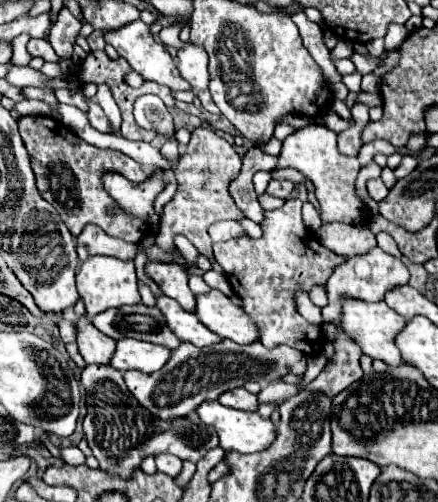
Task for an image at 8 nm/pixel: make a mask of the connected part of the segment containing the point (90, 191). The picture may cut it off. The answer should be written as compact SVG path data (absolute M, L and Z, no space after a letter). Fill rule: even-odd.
M23 116L19 120L19 130L21 130L23 142L27 144L27 152L31 158L31 166L35 170L37 188L41 196L49 204L55 206L55 210L59 212L59 216L63 218L63 222L67 224L73 236L79 236L87 224L95 224L103 228L107 234L115 238L123 238L127 242L135 242L135 244L147 236L149 232L147 222L129 218L123 212L121 214L117 212L113 216L107 214L107 210L111 210L113 206L113 200L107 194L103 180L101 180L105 172L121 172L135 186L141 184L147 178L147 174L135 160L115 150L95 148L83 142L81 138L77 138L71 130L67 130L59 122L57 122L57 130L51 130L47 126L47 118L25 118Z

